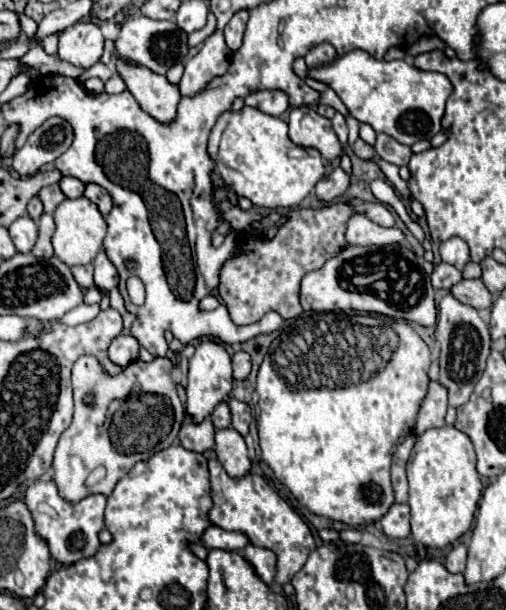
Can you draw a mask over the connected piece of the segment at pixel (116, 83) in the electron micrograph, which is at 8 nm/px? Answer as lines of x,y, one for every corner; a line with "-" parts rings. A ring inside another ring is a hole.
115,74
104,83
104,91
109,94
118,94
124,90
126,90
126,84
120,79
118,74

